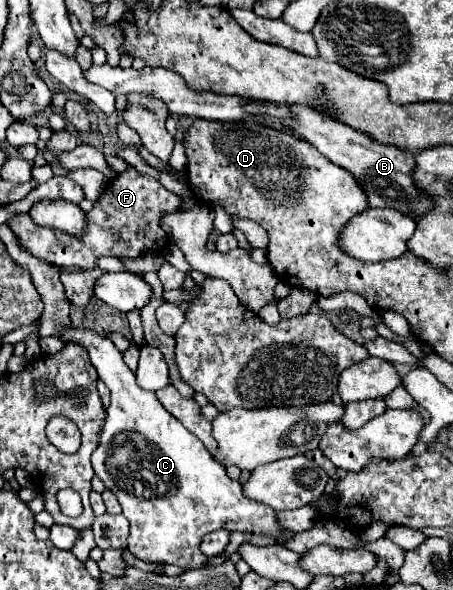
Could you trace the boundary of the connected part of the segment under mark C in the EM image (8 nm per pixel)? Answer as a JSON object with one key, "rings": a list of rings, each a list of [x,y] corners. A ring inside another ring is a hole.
{"rings":[[[65,326],[59,328],[57,336],[63,342],[77,342],[81,344],[91,364],[95,366],[99,380],[105,382],[105,386],[111,390],[111,406],[107,408],[105,426],[101,432],[101,442],[97,450],[91,454],[91,464],[95,474],[103,480],[107,490],[111,490],[119,504],[123,506],[123,516],[131,522],[131,534],[129,534],[129,546],[127,550],[145,562],[159,562],[159,564],[175,564],[183,570],[193,570],[203,564],[207,564],[209,557],[199,550],[199,544],[205,534],[211,530],[227,528],[227,530],[241,530],[245,534],[265,534],[273,536],[277,544],[283,544],[291,538],[291,534],[283,532],[279,534],[279,528],[275,526],[275,510],[269,506],[263,506],[261,502],[251,502],[245,498],[243,488],[237,480],[231,480],[225,474],[225,466],[215,462],[211,454],[207,454],[207,448],[195,434],[191,434],[179,420],[175,420],[163,406],[159,406],[159,400],[155,398],[155,392],[147,392],[139,388],[135,380],[135,372],[127,368],[123,362],[123,354],[115,348],[115,344],[107,336],[99,336],[93,330]]]}

